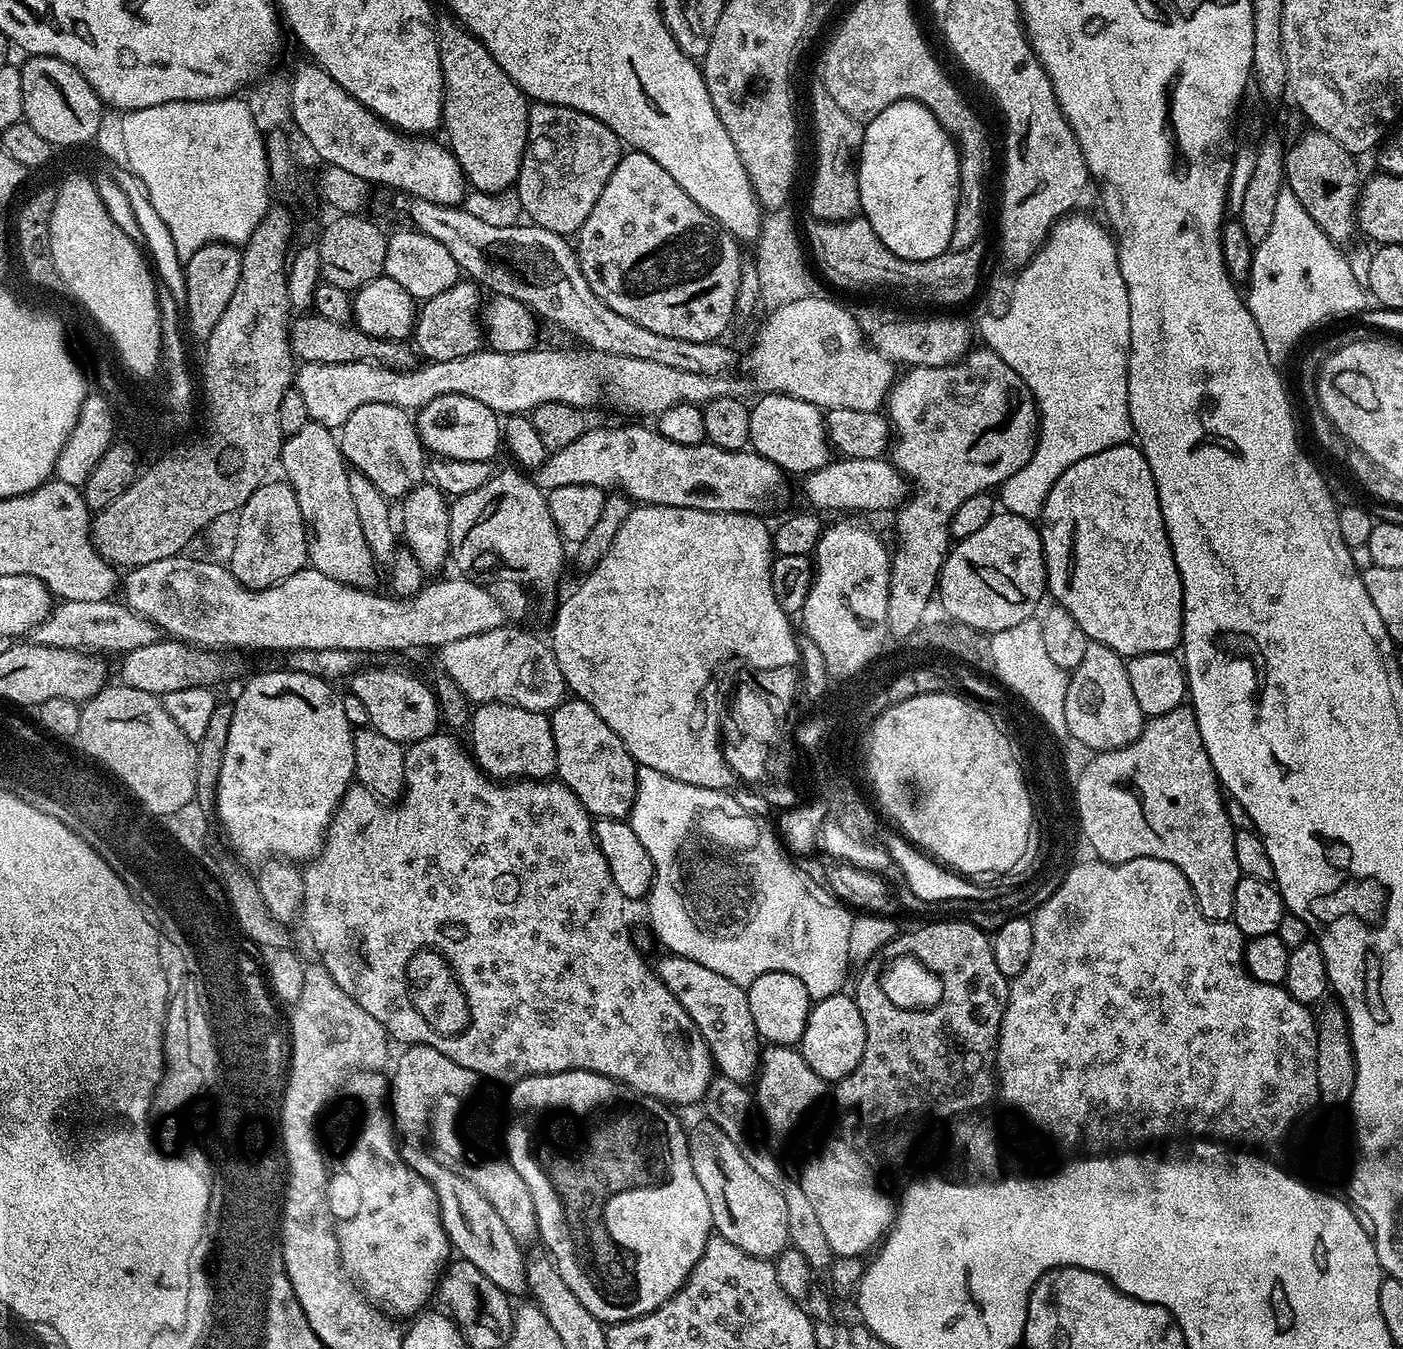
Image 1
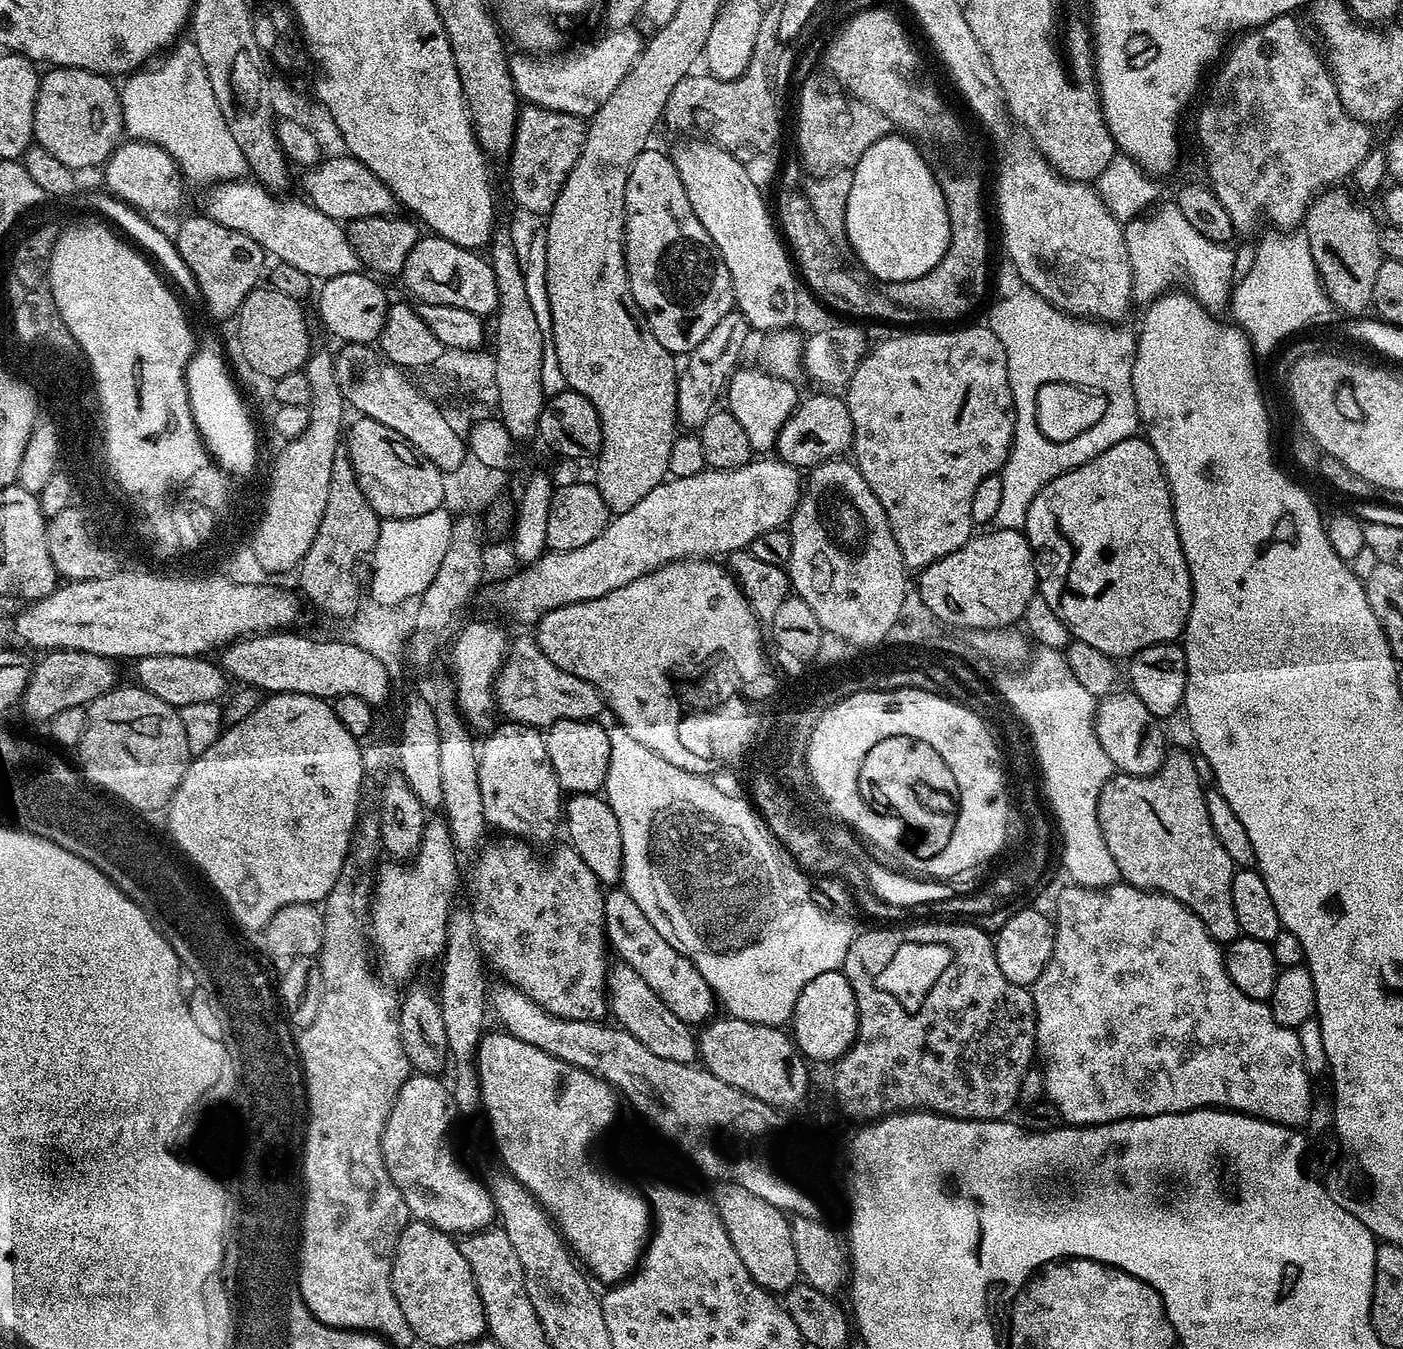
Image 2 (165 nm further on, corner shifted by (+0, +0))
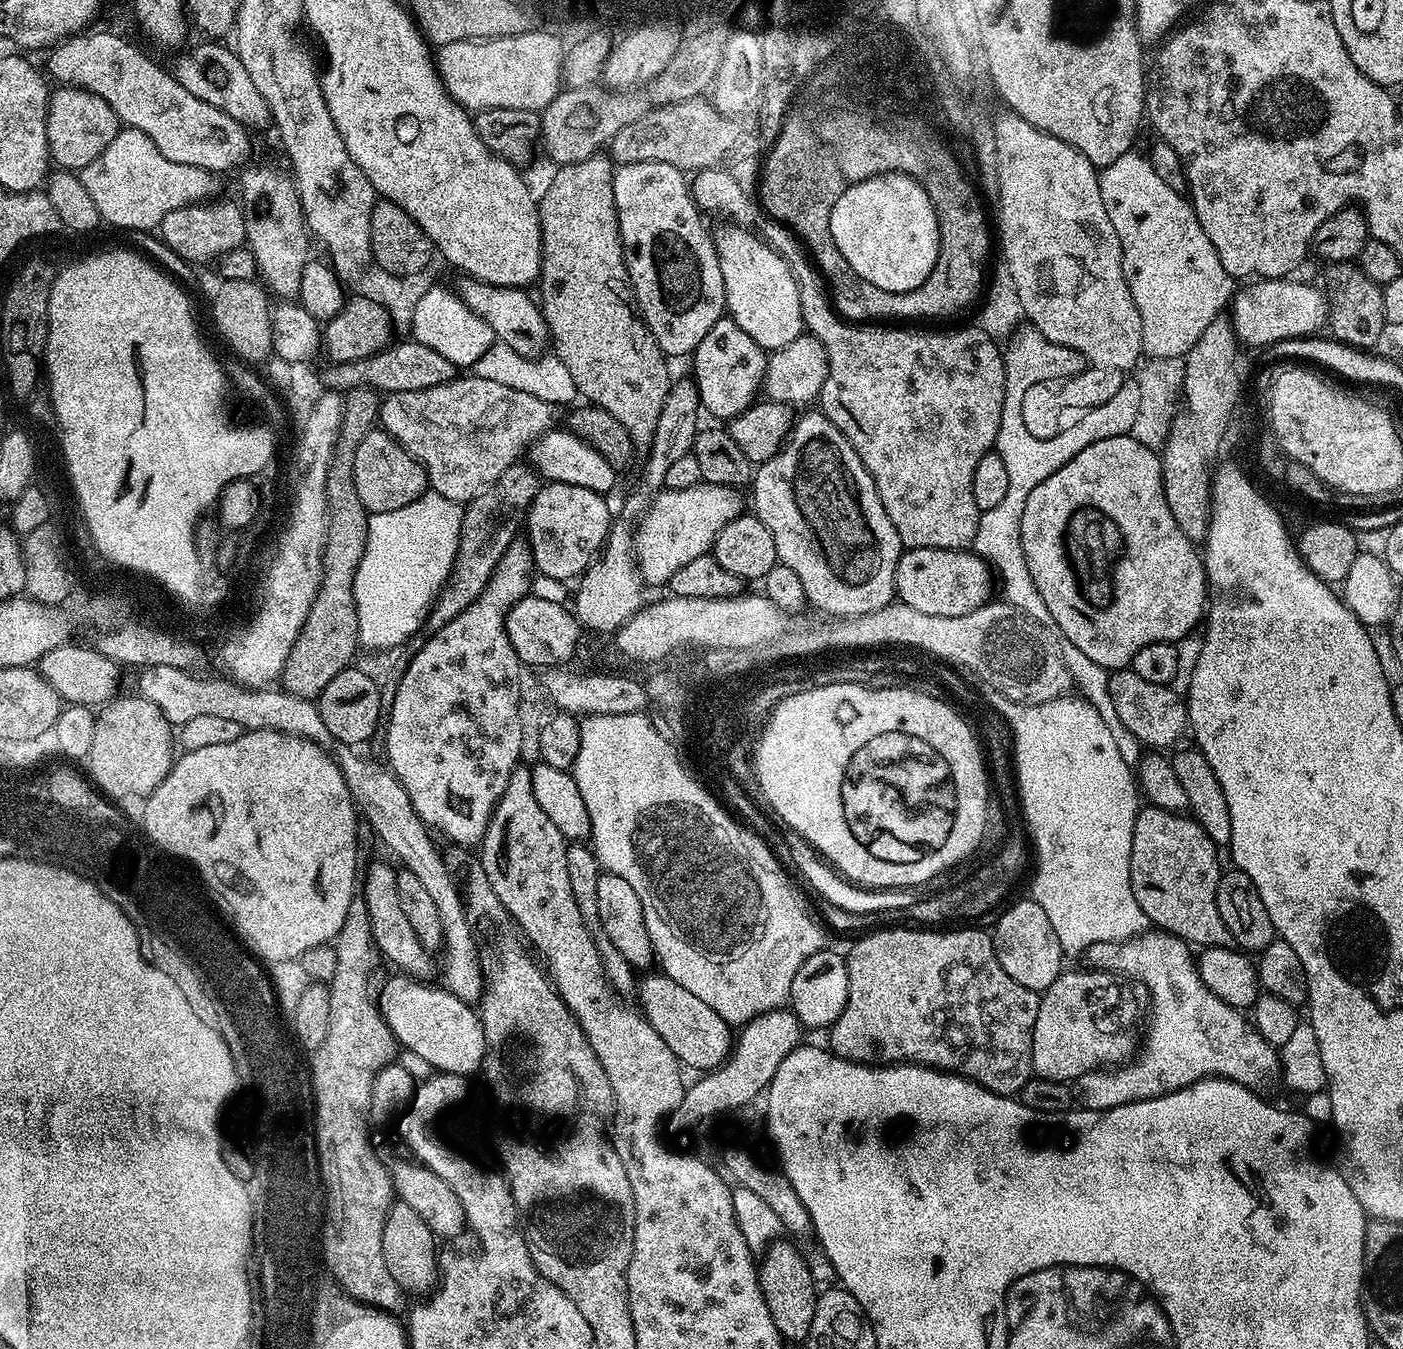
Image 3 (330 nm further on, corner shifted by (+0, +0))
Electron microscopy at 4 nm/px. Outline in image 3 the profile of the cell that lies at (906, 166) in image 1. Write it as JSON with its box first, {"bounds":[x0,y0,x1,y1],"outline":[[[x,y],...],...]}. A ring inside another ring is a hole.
{"bounds":[830,172,940,292],"outline":[[[890,172],[849,186],[838,198],[838,202],[834,203],[833,213],[830,214],[830,234],[834,234],[834,242],[838,250],[842,250],[842,258],[850,262],[854,274],[887,292],[914,290],[922,286],[922,282],[926,282],[940,253],[940,231],[932,205],[933,197],[928,196],[924,188],[923,183],[909,176]]]}

